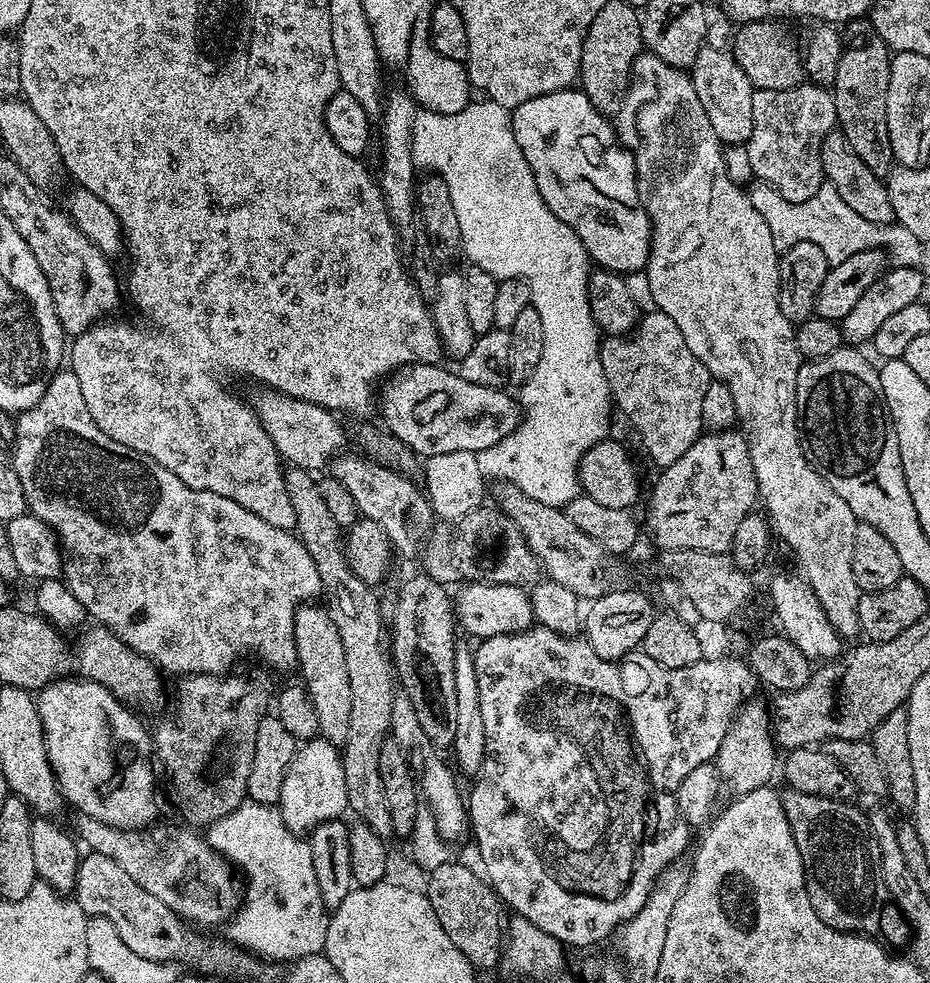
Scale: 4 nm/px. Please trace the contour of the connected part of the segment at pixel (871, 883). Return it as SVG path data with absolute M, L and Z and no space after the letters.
M788 790L783 793L782 799L798 854L802 854L806 894L818 918L822 918L826 926L837 928L840 932L855 932L858 936L867 936L896 950L900 950L903 944L905 947L910 940L908 919L900 913L900 908L892 901L892 895L884 885L884 876L878 863L878 849L872 839L872 830L868 827L868 816L860 813L855 803L814 794Z

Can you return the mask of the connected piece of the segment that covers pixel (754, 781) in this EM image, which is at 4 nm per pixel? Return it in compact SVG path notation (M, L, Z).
M745 702L732 718L726 738L718 746L715 758L716 772L720 775L723 787L736 796L744 796L750 790L758 790L769 783L772 775L778 772L778 745L770 731L770 712L760 704Z

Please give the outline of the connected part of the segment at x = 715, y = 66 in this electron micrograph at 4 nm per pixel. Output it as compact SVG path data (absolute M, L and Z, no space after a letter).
M711 44L700 47L695 60L690 67L690 75L694 82L694 90L701 99L702 108L710 126L714 129L720 142L726 146L747 143L753 133L753 94L752 83L742 72L733 58L731 51L720 49Z

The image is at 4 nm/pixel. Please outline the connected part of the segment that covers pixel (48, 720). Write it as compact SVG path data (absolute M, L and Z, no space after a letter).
M54 680L39 689L35 697L48 761L56 772L56 782L65 801L73 804L77 813L110 825L124 824L124 819L129 818L129 811L124 808L124 790L108 788L114 772L112 744L140 740L142 734L150 734L149 729L136 721L137 713L131 707L121 704L113 692L93 680Z

